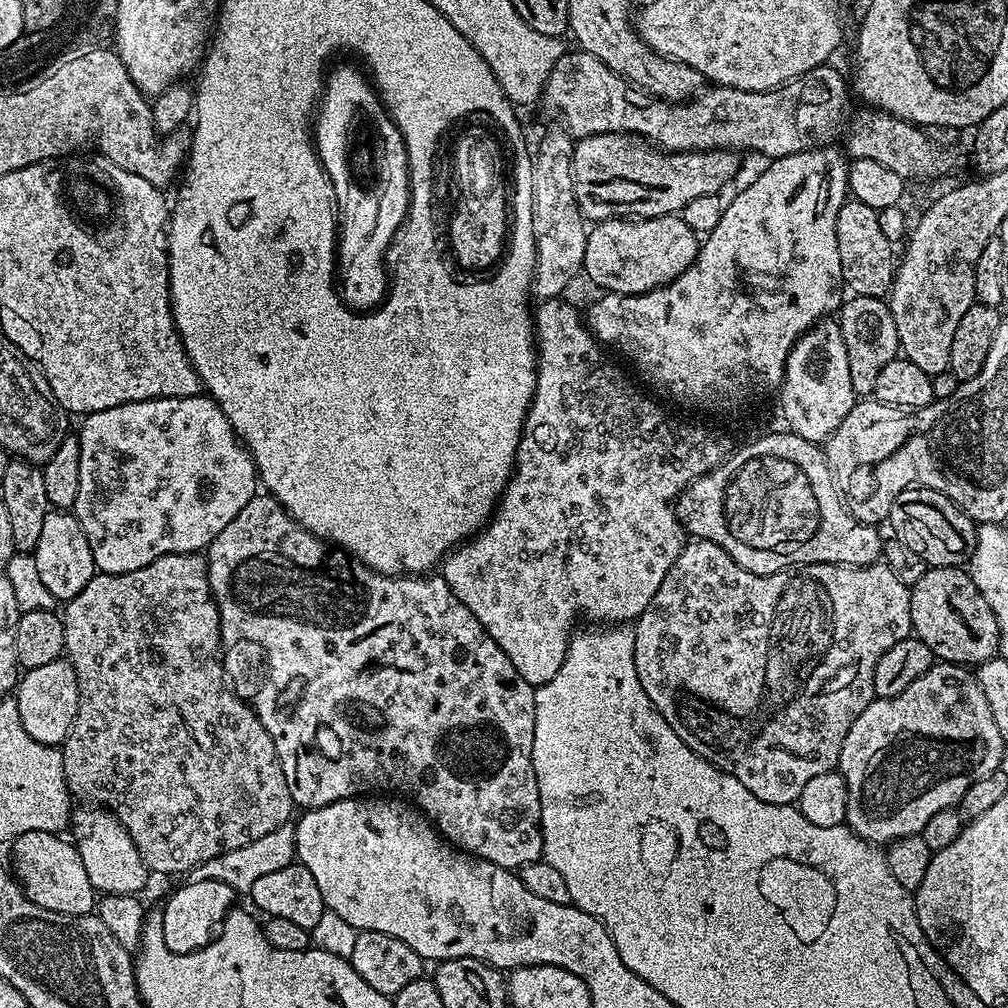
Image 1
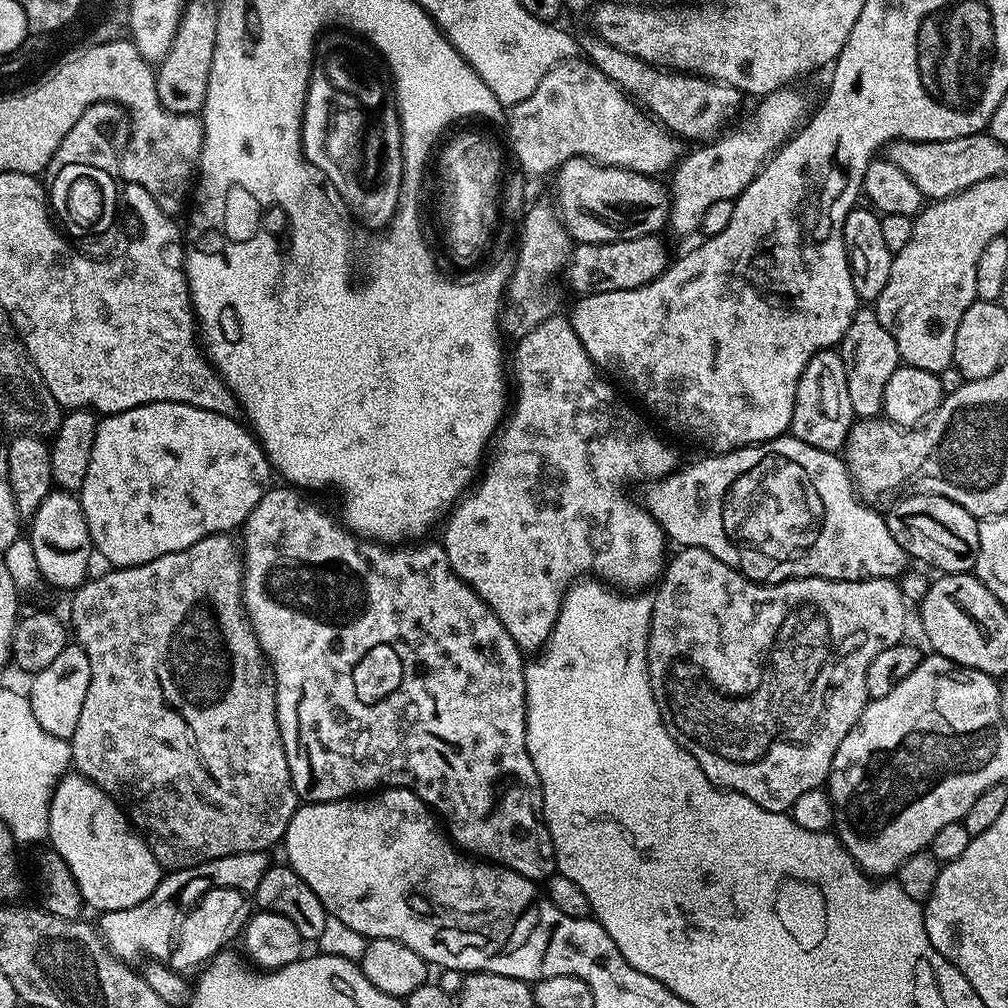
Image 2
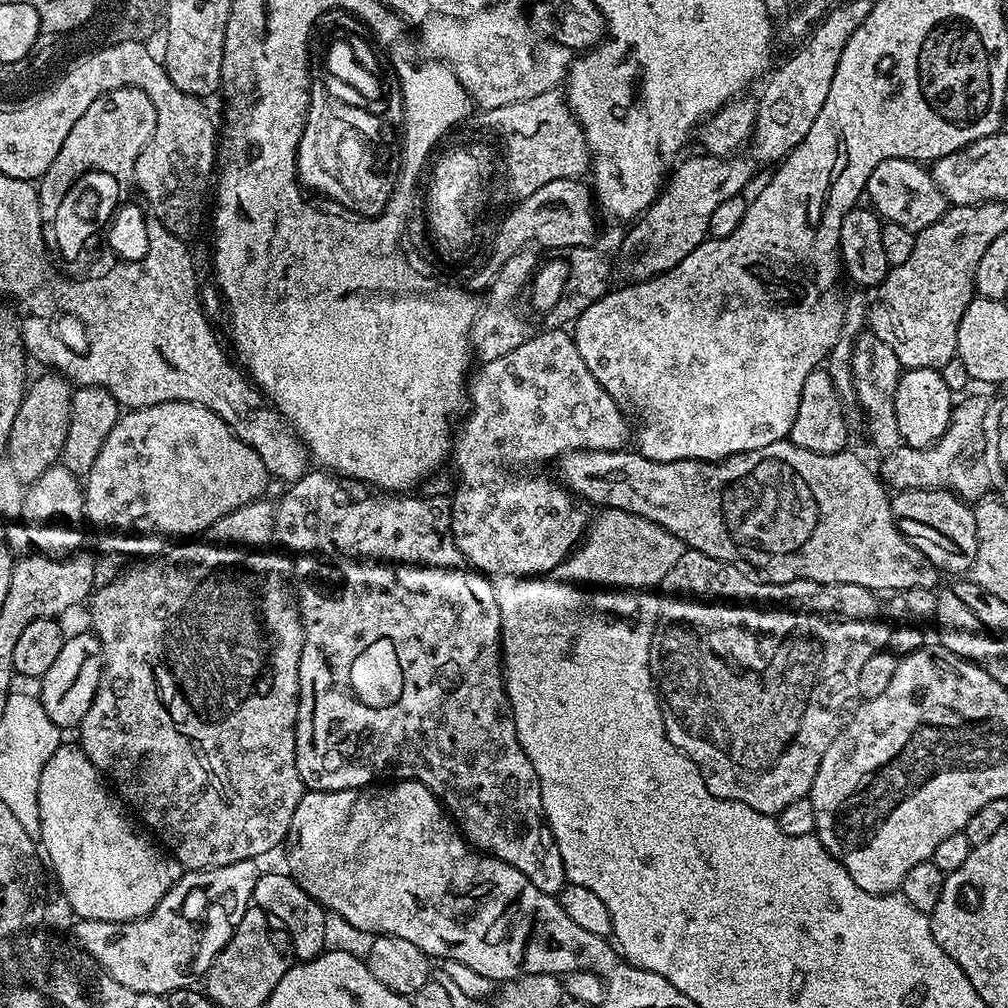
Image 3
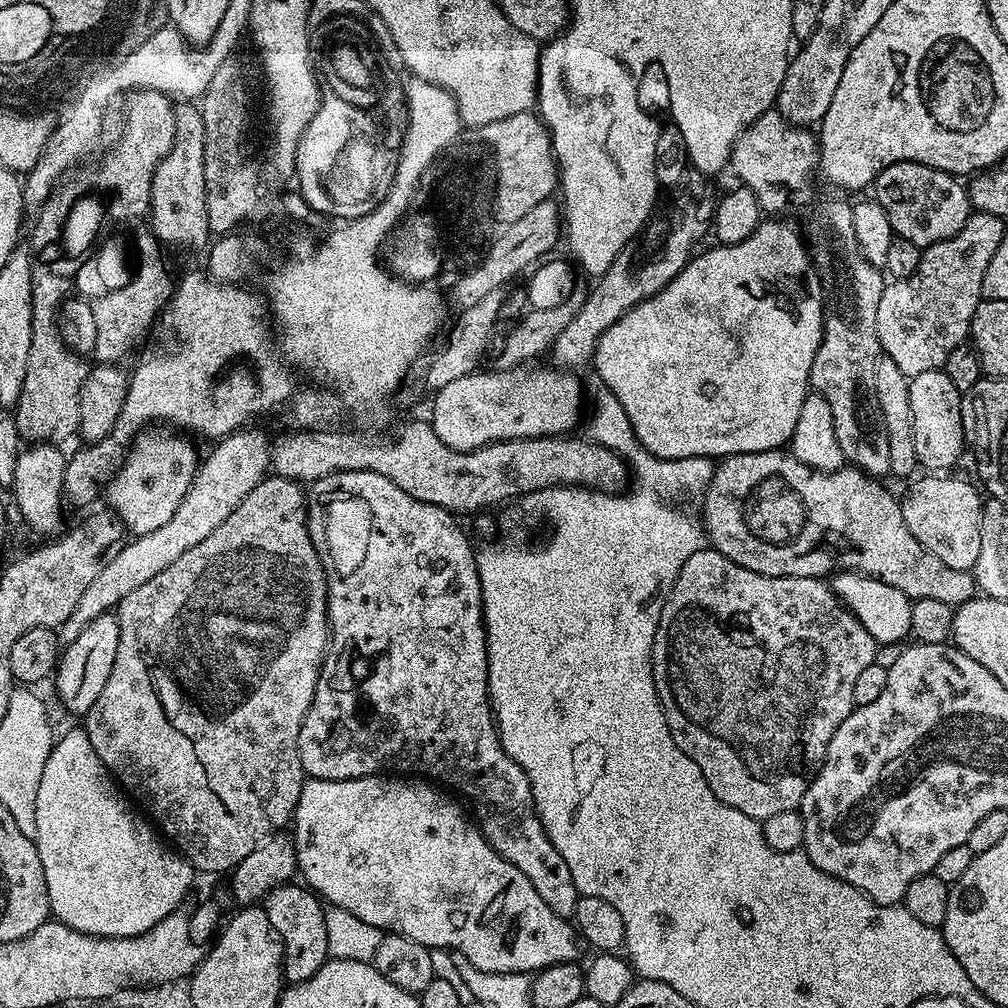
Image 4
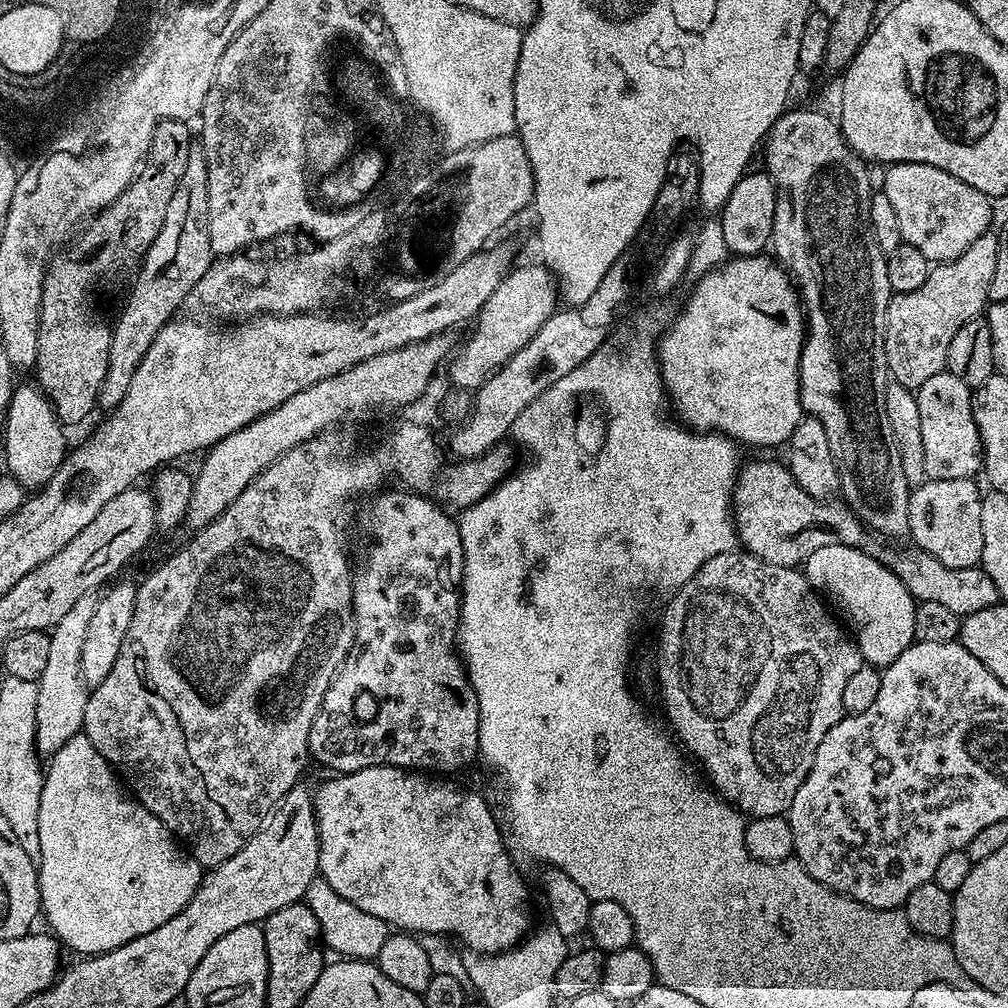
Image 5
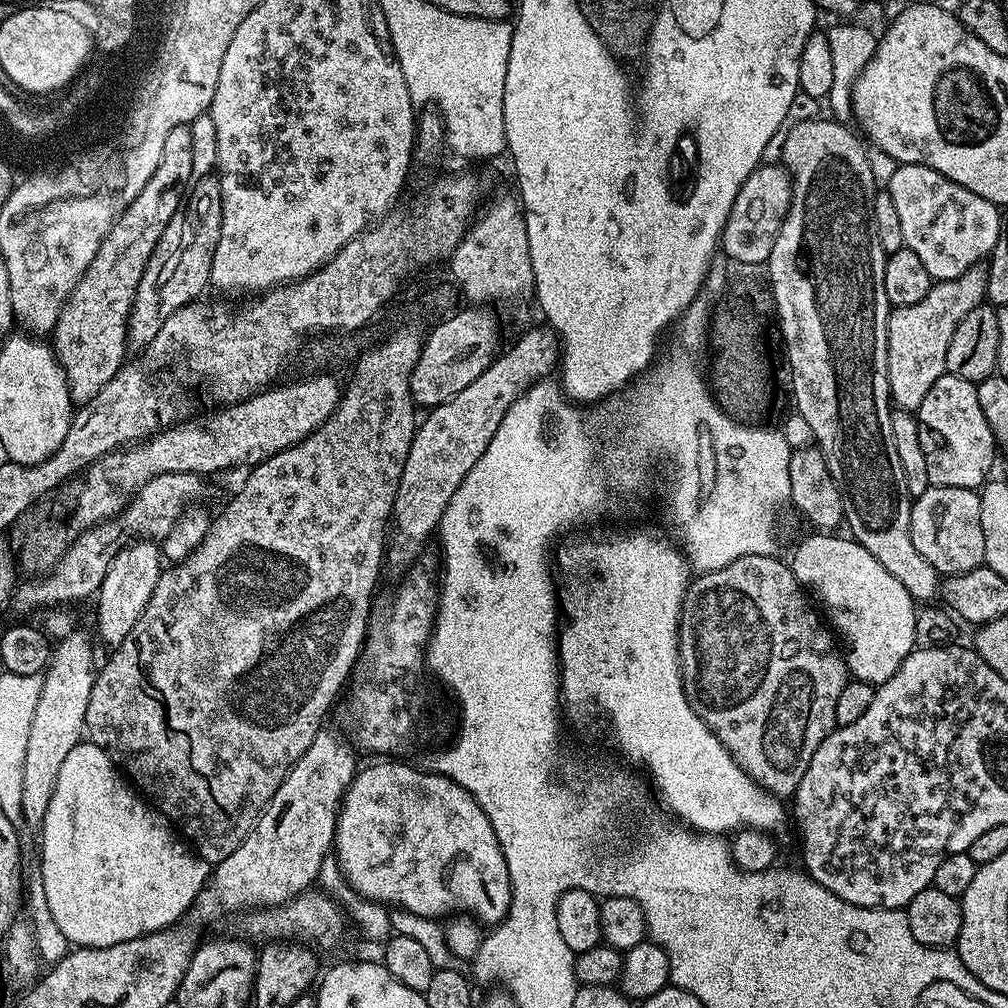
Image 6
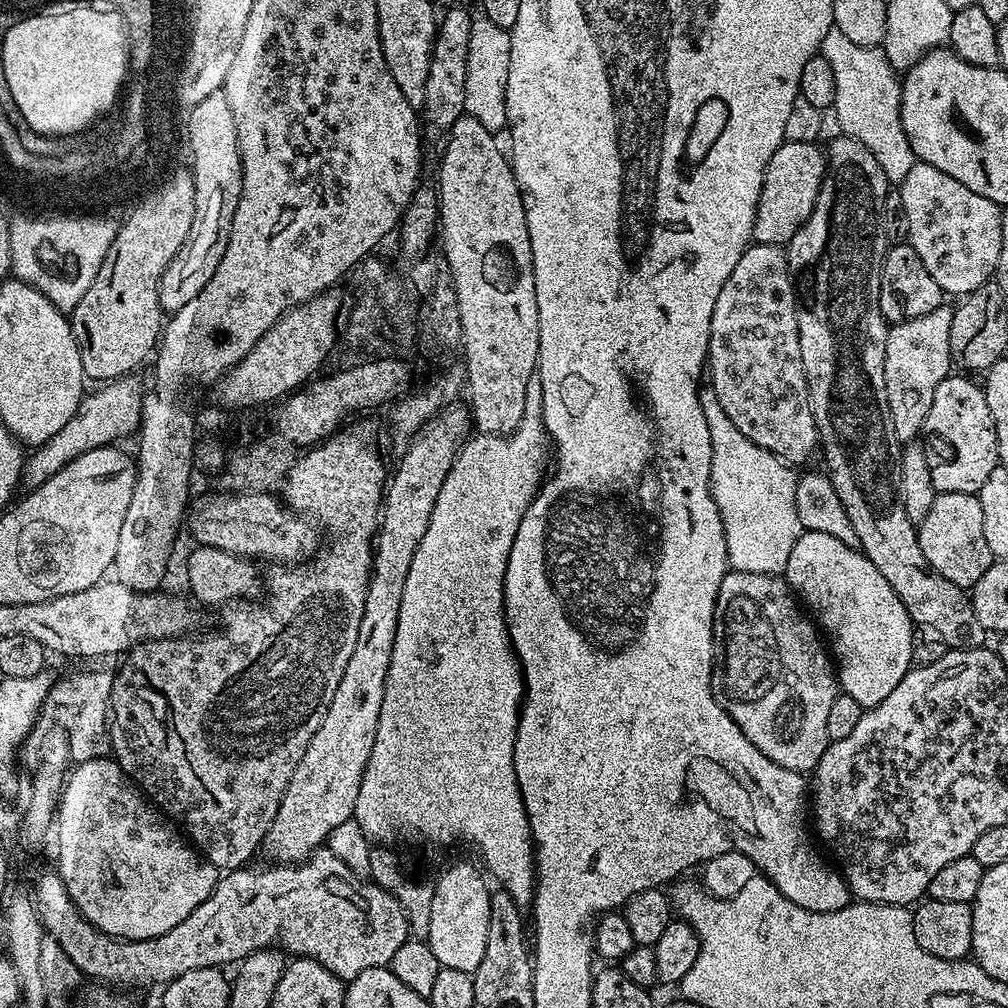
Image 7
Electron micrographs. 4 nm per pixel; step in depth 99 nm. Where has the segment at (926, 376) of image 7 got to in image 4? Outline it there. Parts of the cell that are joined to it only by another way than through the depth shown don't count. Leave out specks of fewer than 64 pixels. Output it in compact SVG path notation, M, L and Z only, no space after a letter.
M973 211L969 215L967 222L962 226L962 230L958 230L958 234L954 234L942 242L934 242L930 247L921 251L918 270L914 270L914 274L910 274L901 280L892 280L885 283L882 290L882 298L878 298L878 342L880 343L881 353L888 356L890 362L894 362L894 366L898 366L898 370L902 370L904 376L911 378L918 374L926 374L926 370L934 370L935 368L943 369L950 352L956 347L963 345L969 339L972 331L974 310L978 310L982 299L982 278L986 275L986 266L990 266L990 258L994 255L994 250L998 250L998 242L1002 242L1002 238L1006 235L1004 224L1005 221L999 216Z

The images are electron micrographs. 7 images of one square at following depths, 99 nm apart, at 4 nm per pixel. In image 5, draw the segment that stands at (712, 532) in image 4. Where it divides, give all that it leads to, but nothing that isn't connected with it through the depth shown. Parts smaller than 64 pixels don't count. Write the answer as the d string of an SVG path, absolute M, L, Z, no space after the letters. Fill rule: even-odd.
M756 460L753 464L745 463L736 478L736 486L732 490L732 523L743 551L751 552L774 566L796 568L803 565L804 559L822 546L841 544L867 549L869 529L860 523L851 508L840 502L831 504L806 494L806 490L798 486L798 482L788 473L787 467L781 461L779 464L776 460ZM907 547L897 552L892 548L875 549L874 555L899 578L902 586L906 586L908 593L917 601L942 602L942 606L947 606L954 610L956 616L963 618L978 610L986 610L1000 600L994 582L990 582L983 568L951 568L918 547Z

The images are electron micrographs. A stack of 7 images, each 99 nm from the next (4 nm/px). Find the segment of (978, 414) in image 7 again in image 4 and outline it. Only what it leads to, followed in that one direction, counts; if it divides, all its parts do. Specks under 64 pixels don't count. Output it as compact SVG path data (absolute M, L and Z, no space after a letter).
M939 368L911 377L908 389L917 465L932 474L944 474L955 469L952 467L959 462L960 455L964 452L964 408L960 405L961 392Z

